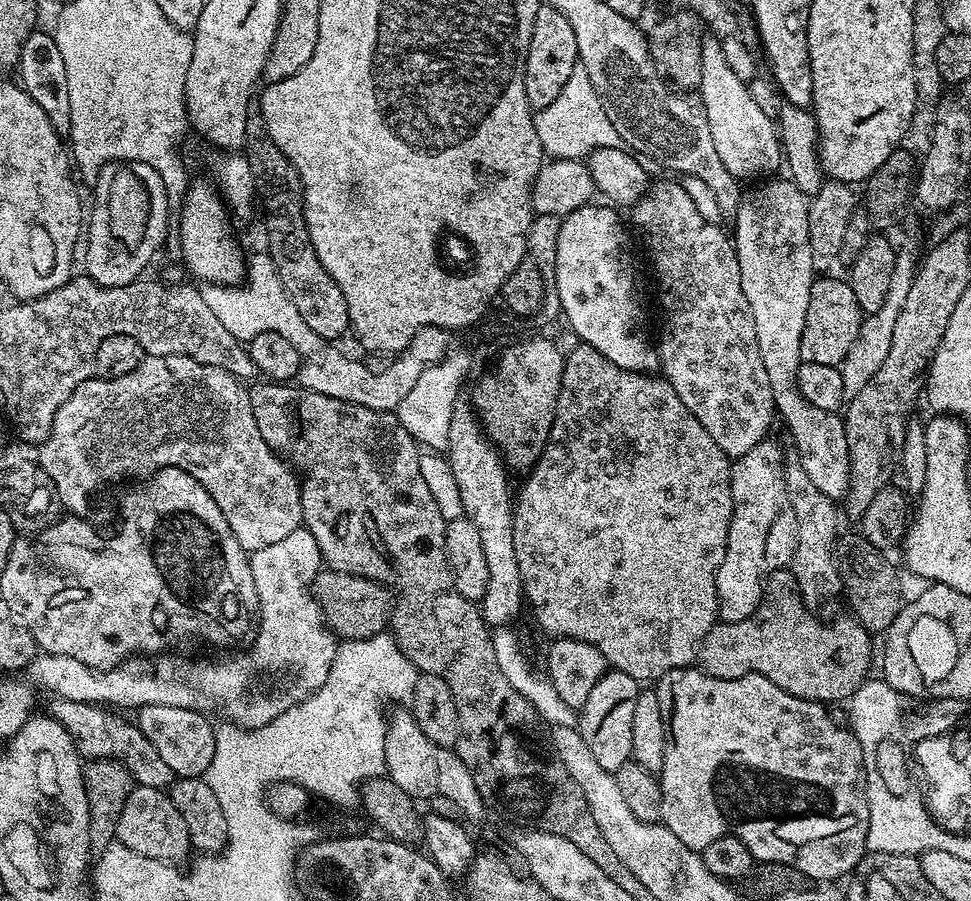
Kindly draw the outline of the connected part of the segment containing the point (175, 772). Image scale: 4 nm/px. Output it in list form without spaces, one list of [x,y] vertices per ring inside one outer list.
[[[147,704],[138,710],[138,723],[142,734],[154,742],[154,750],[170,766],[173,777],[203,777],[214,758],[216,730],[213,721],[208,721],[203,711],[182,706]]]

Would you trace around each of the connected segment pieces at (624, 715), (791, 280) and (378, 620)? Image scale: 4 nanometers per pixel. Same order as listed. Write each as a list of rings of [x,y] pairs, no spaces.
[[[609,670],[604,673],[602,678],[598,678],[598,683],[594,690],[586,698],[586,702],[578,709],[578,730],[586,742],[590,754],[594,754],[598,766],[602,770],[610,773],[616,773],[623,764],[632,760],[632,739],[634,738],[634,706],[638,702],[638,694],[642,690],[641,681],[630,678],[630,674]]]
[[[768,178],[763,182],[757,183],[757,188],[752,188],[743,193],[736,207],[736,215],[734,223],[736,223],[736,236],[734,232],[734,243],[736,245],[736,257],[738,258],[738,270],[740,271],[740,281],[742,282],[742,292],[746,294],[746,302],[750,302],[750,314],[754,318],[754,334],[758,338],[758,354],[762,354],[762,366],[766,366],[766,378],[770,378],[770,390],[772,391],[772,402],[775,411],[784,419],[784,424],[788,427],[788,432],[792,435],[792,442],[796,446],[795,455],[798,457],[800,465],[810,478],[810,482],[814,482],[814,486],[818,486],[818,490],[822,490],[822,494],[826,494],[833,500],[843,498],[848,492],[848,475],[850,474],[850,458],[848,457],[848,443],[846,442],[846,430],[844,429],[843,419],[836,412],[827,412],[812,406],[810,402],[799,392],[799,386],[796,385],[798,378],[798,368],[801,363],[800,343],[802,342],[802,326],[806,326],[806,309],[810,306],[810,286],[813,280],[817,279],[818,269],[816,268],[811,256],[811,238],[810,226],[808,225],[807,212],[809,205],[809,197],[793,182],[792,179],[783,178],[783,180],[774,180],[776,178]]]
[[[321,570],[312,582],[312,594],[320,604],[325,625],[341,641],[365,640],[381,635],[389,627],[394,596],[389,589],[374,580],[345,572]]]

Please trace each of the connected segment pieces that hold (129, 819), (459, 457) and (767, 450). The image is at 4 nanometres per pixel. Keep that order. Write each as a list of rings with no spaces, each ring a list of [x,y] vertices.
[[[150,786],[133,787],[126,798],[126,806],[122,806],[122,814],[118,818],[115,843],[134,850],[134,854],[173,866],[183,865],[188,852],[193,851],[190,830],[186,830],[186,821],[182,814],[178,814],[178,806],[174,806],[165,789]]]
[[[458,402],[450,419],[449,444],[446,451],[450,470],[458,481],[458,494],[462,498],[464,515],[474,522],[482,538],[486,554],[488,585],[482,601],[482,615],[489,626],[504,626],[525,607],[524,583],[518,570],[512,533],[513,493],[508,493],[506,465],[495,444],[489,440],[471,403]]]
[[[773,438],[750,446],[746,454],[735,457],[732,466],[732,521],[726,554],[716,575],[718,616],[725,624],[742,622],[758,606],[770,574],[788,568],[796,549],[796,515],[786,490],[786,455]]]

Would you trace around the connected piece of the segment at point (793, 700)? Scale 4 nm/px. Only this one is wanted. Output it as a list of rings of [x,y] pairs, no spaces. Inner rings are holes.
[[[696,666],[670,670],[665,676],[660,677],[654,691],[658,694],[658,702],[662,706],[662,718],[668,725],[666,758],[658,774],[662,790],[660,818],[670,830],[670,834],[676,835],[678,842],[703,853],[704,848],[710,846],[710,842],[714,842],[714,838],[736,836],[742,842],[746,842],[746,850],[750,850],[753,861],[794,866],[794,870],[798,870],[812,882],[836,882],[839,881],[839,876],[847,877],[851,873],[856,863],[866,855],[867,849],[868,804],[862,747],[859,746],[853,732],[844,726],[839,728],[828,717],[829,709],[825,705],[819,700],[798,698],[782,690],[782,686],[774,686],[770,678],[762,678],[758,674],[746,674],[742,678],[723,680],[707,676]]]

